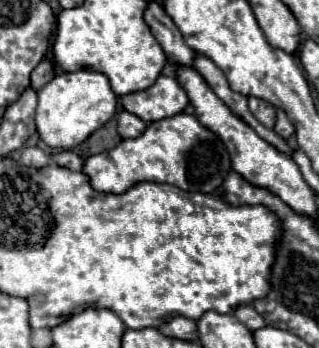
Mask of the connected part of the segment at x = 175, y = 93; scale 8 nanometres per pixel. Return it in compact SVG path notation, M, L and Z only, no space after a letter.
M159 75L149 89L127 93L121 97L121 103L129 113L151 123L179 115L187 107L189 99L175 77Z

